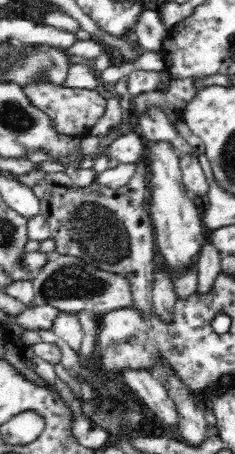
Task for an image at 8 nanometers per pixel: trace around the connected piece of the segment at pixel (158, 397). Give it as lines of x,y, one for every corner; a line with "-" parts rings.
126,371
123,379
134,394
168,426
180,426
176,403
166,387
150,371

